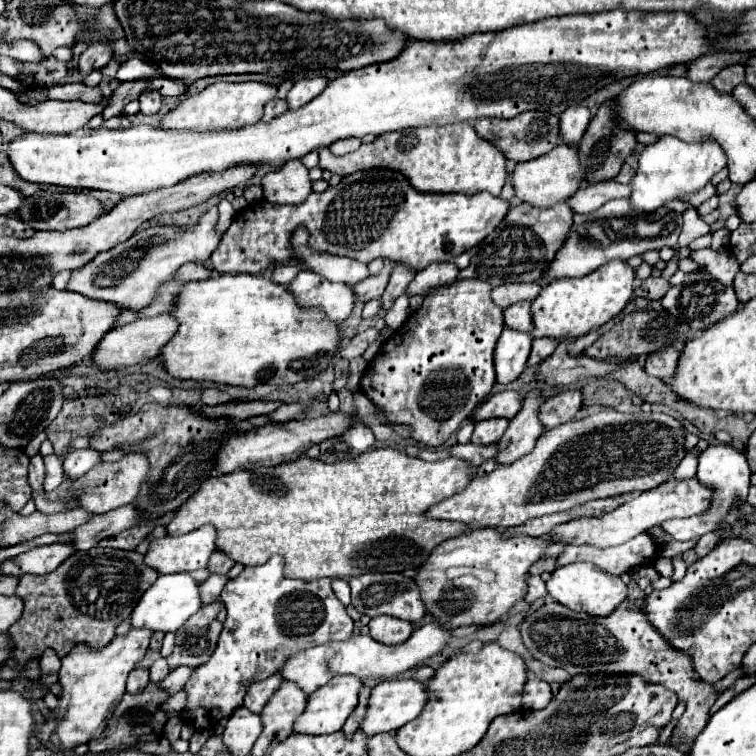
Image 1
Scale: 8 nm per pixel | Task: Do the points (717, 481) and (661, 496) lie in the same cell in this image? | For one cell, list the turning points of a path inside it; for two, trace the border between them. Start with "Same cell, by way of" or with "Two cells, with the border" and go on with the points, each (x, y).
Two cells, with the border (661, 526), (661, 524), (668, 522), (670, 519), (693, 517), (708, 510), (711, 503), (711, 490), (702, 485), (696, 476)

